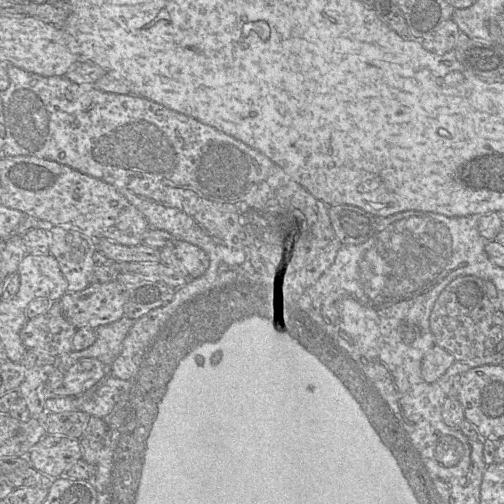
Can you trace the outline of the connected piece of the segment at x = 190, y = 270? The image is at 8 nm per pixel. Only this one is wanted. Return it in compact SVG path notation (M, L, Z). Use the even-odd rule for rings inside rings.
M177 240L173 245L162 248L160 261L167 266L180 270L190 279L201 276L209 266L209 258L200 247L182 240Z

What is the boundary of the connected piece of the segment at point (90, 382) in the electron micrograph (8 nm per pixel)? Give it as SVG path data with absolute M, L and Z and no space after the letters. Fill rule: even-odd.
M96 358L79 359L65 371L61 385L48 391L48 397L80 396L109 372L110 368Z

